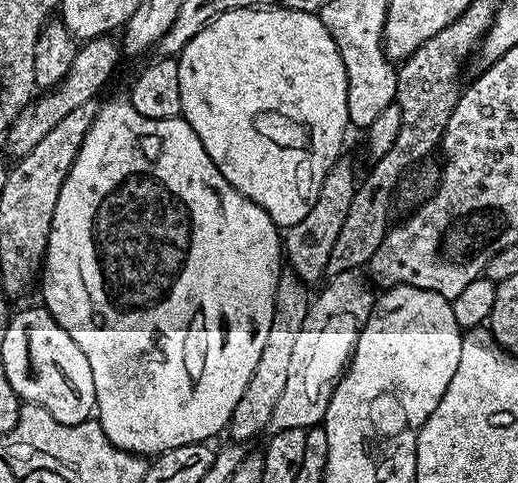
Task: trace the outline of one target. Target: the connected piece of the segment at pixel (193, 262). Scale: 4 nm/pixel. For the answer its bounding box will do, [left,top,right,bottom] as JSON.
[42,99,282,458]

